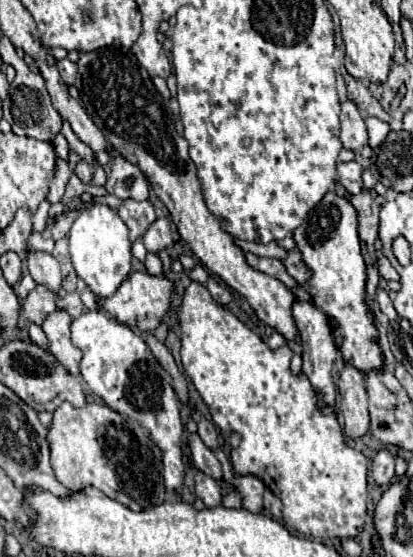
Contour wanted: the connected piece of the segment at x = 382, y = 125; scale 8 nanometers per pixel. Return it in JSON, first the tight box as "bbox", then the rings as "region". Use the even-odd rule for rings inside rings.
{"bbox":[365,118,391,148],"region":[[[367,118],[365,120],[367,124],[367,132],[369,132],[369,146],[371,148],[377,148],[385,138],[387,134],[391,132],[391,126],[379,118]]]}

